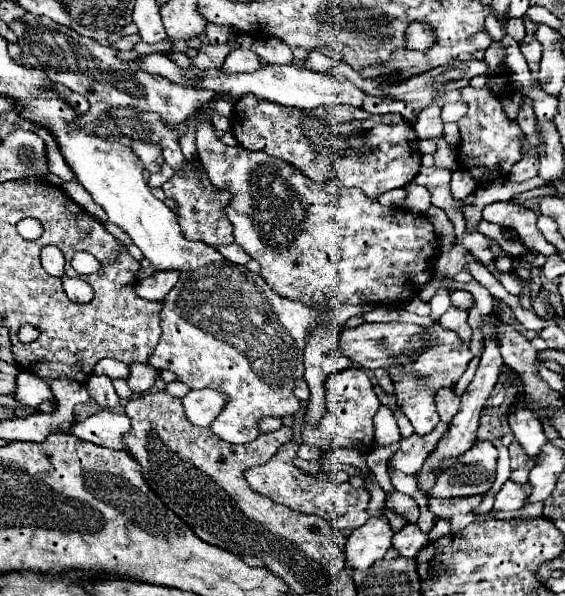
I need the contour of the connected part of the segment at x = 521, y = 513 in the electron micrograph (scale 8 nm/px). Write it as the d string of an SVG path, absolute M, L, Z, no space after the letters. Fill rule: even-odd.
M536 502L522 507L514 511L494 511L492 510L489 515L493 519L498 520L512 520L512 519L528 519L543 515L544 502Z

